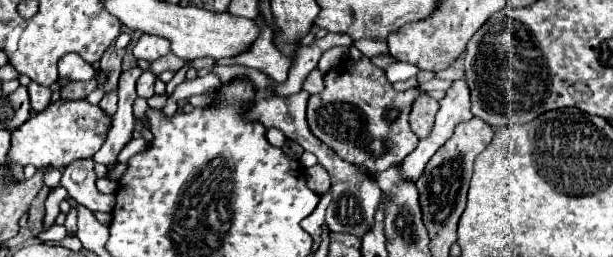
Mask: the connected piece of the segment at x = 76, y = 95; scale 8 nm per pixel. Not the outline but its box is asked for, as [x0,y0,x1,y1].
[60,76,98,100]

